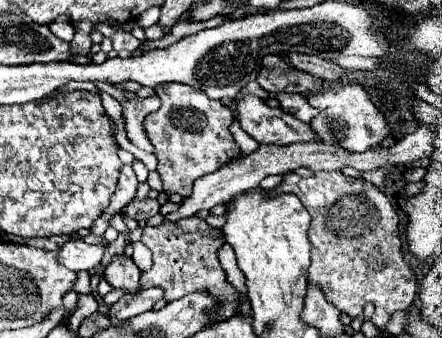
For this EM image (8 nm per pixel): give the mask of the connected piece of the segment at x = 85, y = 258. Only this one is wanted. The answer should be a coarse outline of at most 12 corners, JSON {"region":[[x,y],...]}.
{"region":[[109,226],[104,241],[65,243],[61,263],[71,271],[89,271],[101,263],[105,249],[118,236]]}

